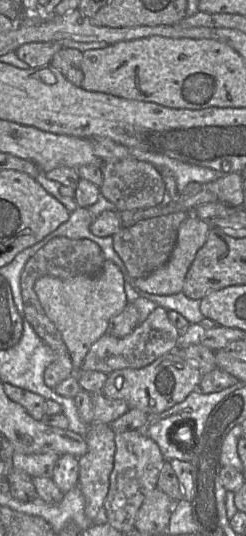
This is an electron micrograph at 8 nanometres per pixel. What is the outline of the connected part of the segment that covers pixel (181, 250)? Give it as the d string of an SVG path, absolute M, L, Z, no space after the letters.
M191 213L179 226L169 261L147 277L133 279L136 289L156 295L173 295L183 291L186 274L196 253L205 244L210 228Z

